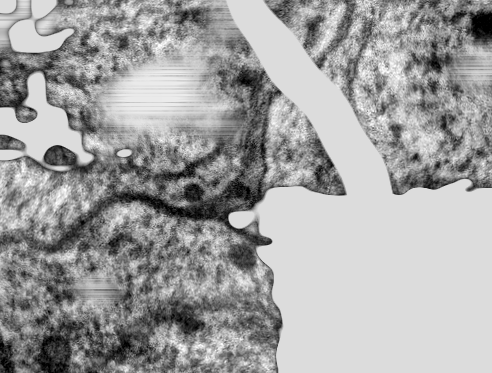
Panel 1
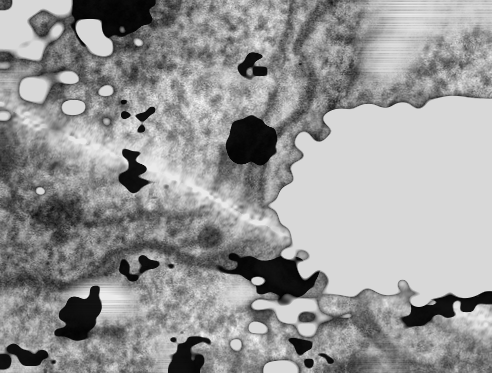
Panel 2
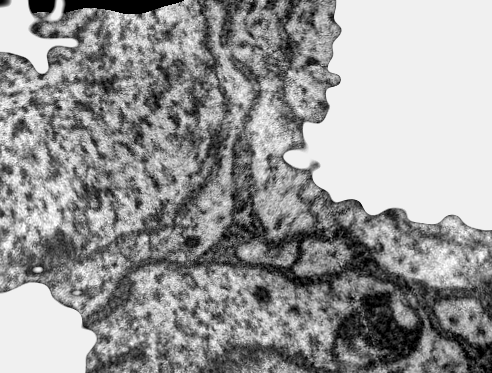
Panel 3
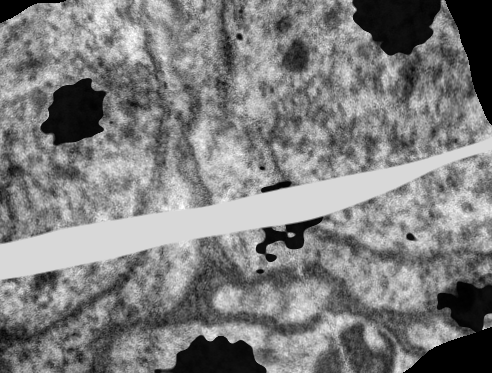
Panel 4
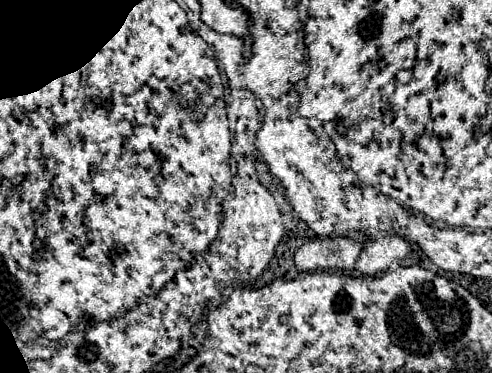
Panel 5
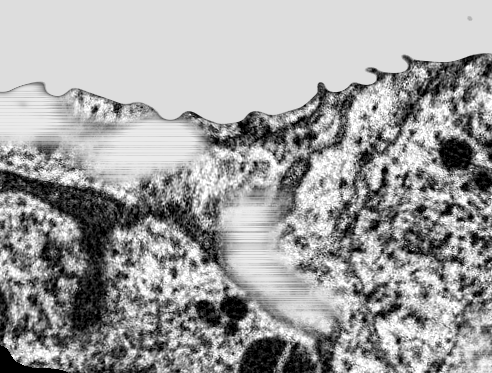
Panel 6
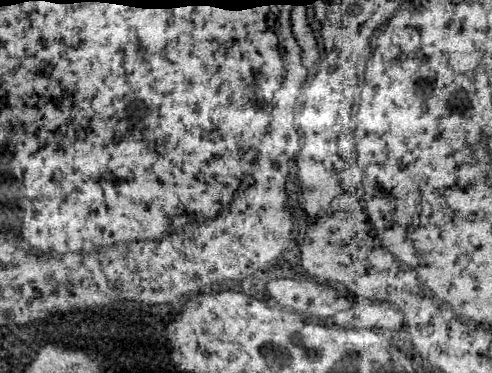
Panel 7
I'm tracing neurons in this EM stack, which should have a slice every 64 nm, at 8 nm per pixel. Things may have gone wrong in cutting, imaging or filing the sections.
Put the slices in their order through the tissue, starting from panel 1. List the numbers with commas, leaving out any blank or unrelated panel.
1, 2, 3, 4, 5, 6, 7

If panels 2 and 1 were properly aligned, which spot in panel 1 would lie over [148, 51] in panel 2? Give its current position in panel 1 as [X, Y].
[137, 19]

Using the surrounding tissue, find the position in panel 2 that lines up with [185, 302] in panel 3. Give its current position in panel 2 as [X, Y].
[181, 302]

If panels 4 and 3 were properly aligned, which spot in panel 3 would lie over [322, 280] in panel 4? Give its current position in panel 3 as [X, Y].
[350, 243]

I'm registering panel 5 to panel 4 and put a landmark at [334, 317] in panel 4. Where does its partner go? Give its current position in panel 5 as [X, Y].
[403, 270]

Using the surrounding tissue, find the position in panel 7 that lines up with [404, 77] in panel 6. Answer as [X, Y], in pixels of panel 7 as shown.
[340, 55]

